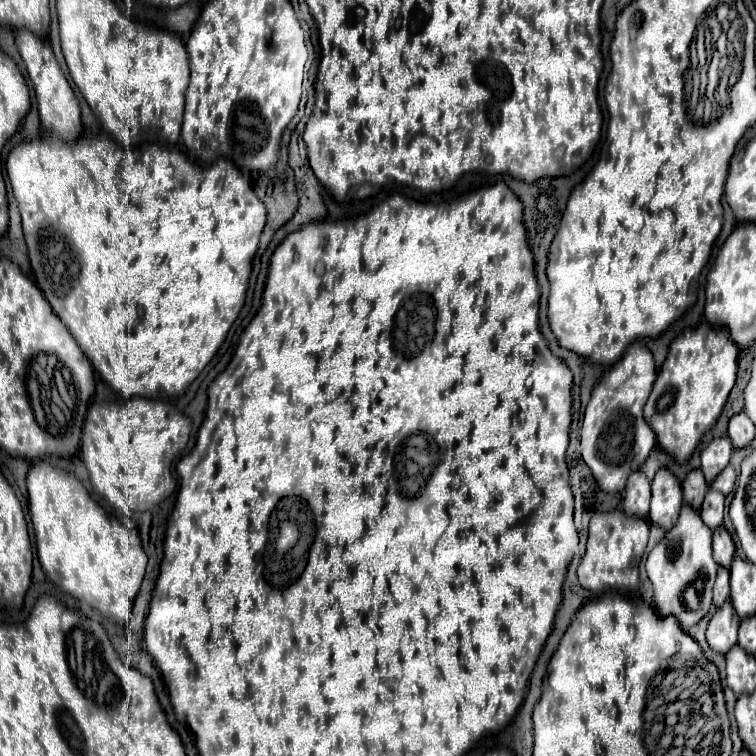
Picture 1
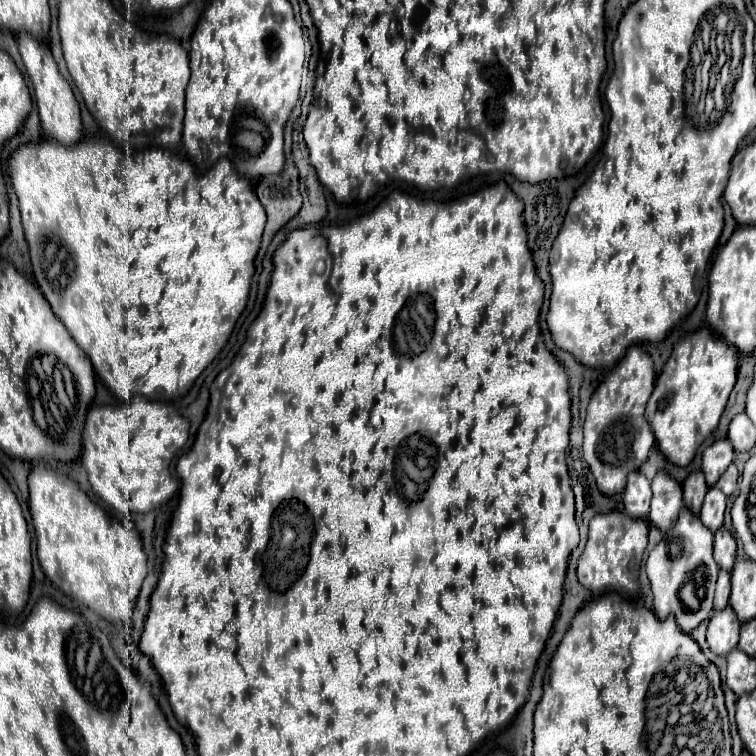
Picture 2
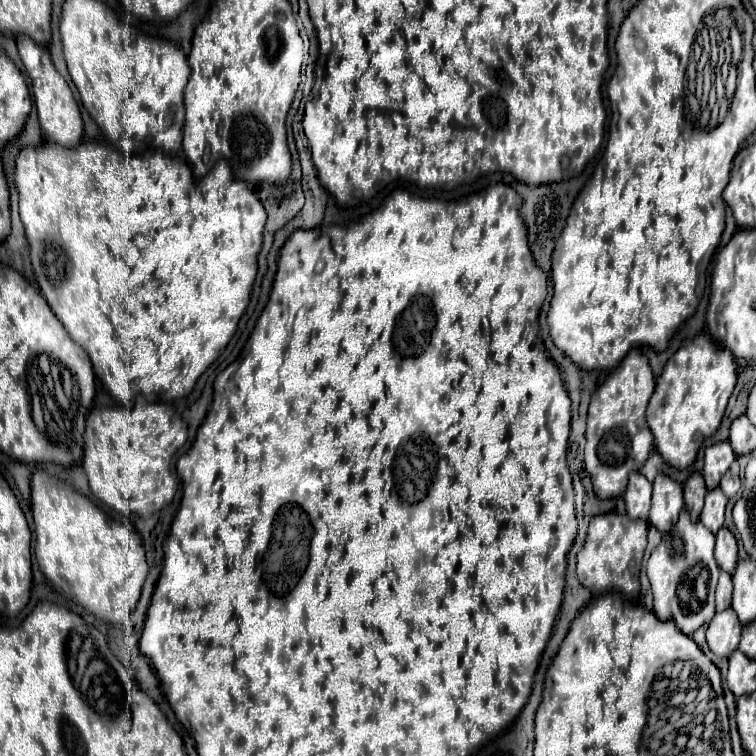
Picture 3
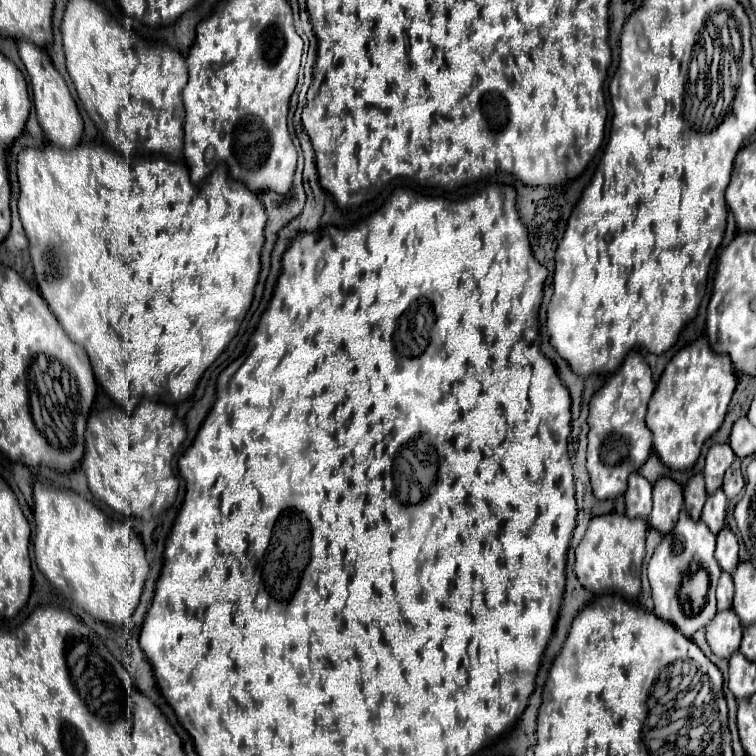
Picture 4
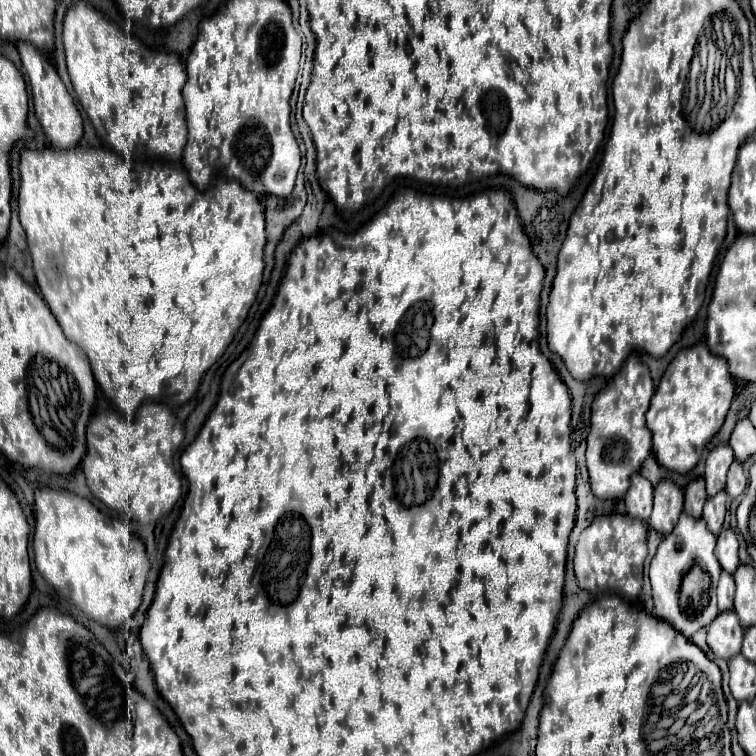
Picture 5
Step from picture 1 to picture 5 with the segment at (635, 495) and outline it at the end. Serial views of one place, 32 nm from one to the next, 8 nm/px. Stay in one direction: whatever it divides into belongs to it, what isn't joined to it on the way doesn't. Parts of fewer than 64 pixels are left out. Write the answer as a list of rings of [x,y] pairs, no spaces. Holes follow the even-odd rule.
[[[632,474],[630,488],[624,496],[624,502],[626,502],[628,516],[648,522],[652,512],[652,484],[644,476]]]

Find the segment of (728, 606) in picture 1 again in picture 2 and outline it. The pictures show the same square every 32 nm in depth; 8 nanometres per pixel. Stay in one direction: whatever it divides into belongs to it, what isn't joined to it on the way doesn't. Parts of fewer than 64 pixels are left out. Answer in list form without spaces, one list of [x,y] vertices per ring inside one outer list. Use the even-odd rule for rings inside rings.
[[[732,606],[714,612],[706,632],[710,650],[720,656],[726,656],[738,644],[738,630],[740,630],[740,620],[736,612],[732,612]]]

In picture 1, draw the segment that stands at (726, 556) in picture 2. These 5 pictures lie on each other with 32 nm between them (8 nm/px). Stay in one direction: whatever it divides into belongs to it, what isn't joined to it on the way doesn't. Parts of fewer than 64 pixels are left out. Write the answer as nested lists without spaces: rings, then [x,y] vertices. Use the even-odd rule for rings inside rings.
[[[720,526],[720,528],[714,530],[712,548],[714,548],[714,560],[716,560],[720,566],[730,568],[730,562],[732,562],[732,558],[734,558],[734,542],[732,542],[730,532],[728,532],[724,526]]]

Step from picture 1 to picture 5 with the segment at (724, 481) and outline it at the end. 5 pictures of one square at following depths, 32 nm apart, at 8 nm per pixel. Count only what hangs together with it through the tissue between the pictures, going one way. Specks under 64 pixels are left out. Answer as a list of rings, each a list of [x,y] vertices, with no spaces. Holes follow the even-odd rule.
[[[736,460],[734,464],[732,464],[732,468],[728,470],[728,480],[726,480],[726,494],[730,496],[730,498],[736,498],[736,496],[740,496],[742,492],[744,492],[744,488],[746,488],[746,476],[744,476],[744,472],[742,472],[742,466],[740,466],[740,462]]]

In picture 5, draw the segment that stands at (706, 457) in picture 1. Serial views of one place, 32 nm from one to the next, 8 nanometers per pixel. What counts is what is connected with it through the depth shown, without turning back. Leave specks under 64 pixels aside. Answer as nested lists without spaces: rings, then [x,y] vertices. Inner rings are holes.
[[[728,444],[714,446],[710,450],[710,454],[706,458],[706,472],[704,472],[708,496],[714,496],[716,492],[724,490],[726,472],[728,472],[732,462],[734,462],[734,452],[732,452],[732,448]]]

